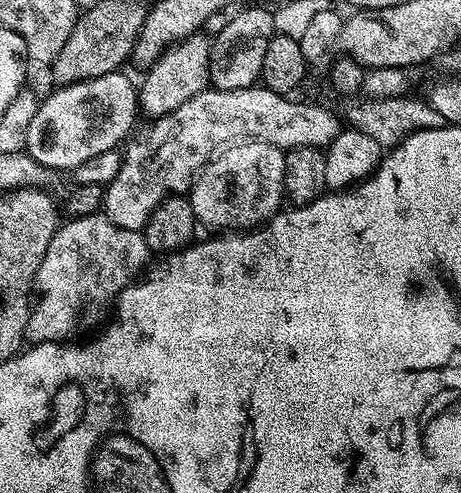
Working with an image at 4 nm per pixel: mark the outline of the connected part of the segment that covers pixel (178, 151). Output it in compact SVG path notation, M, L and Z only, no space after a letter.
M257 85L246 89L209 89L135 132L126 143L118 177L104 187L102 214L122 229L143 232L153 209L169 195L184 195L205 163L221 149L245 141L274 145L285 153L299 147L327 149L340 136L342 119L328 107L295 103L295 98Z

